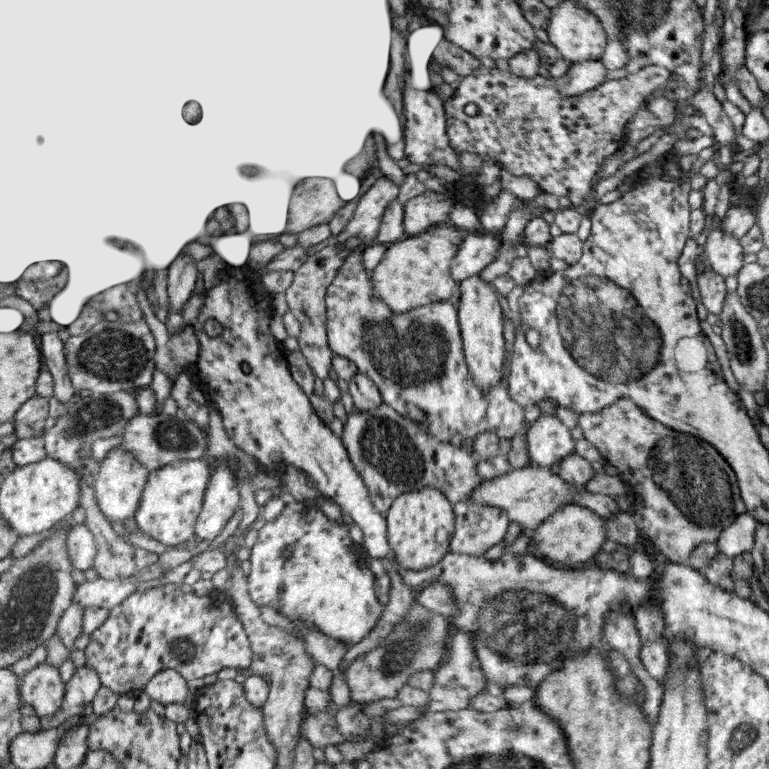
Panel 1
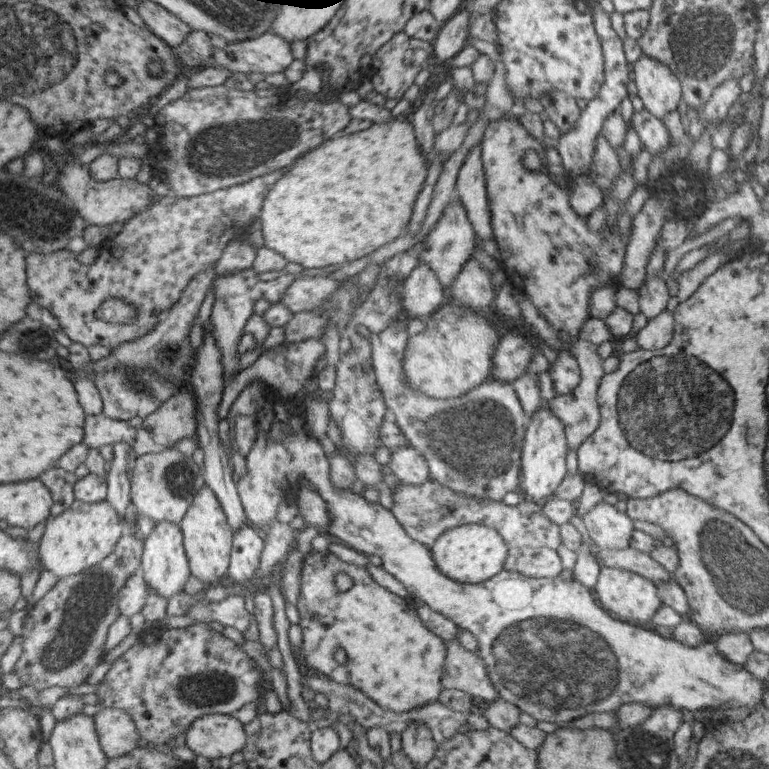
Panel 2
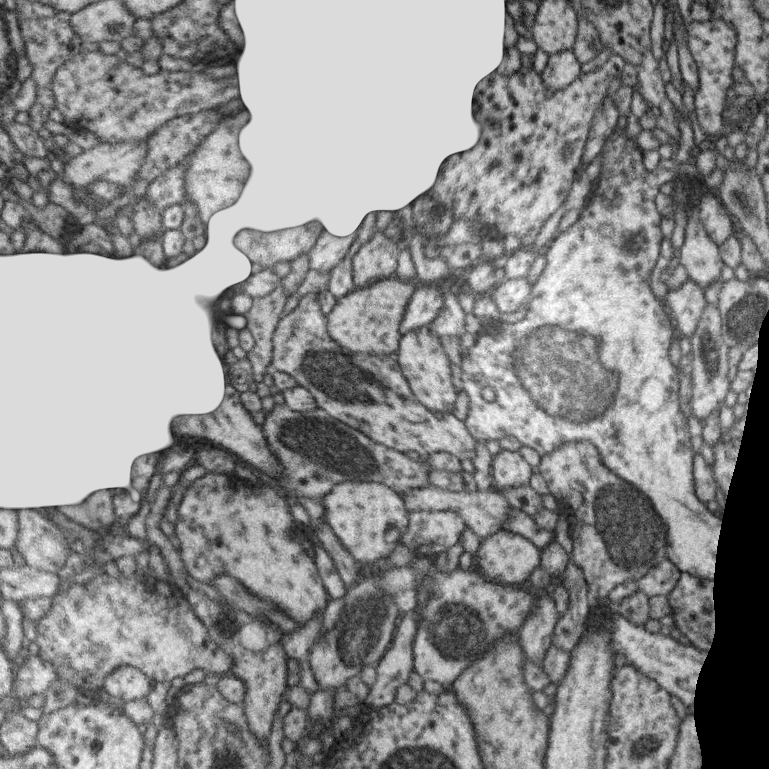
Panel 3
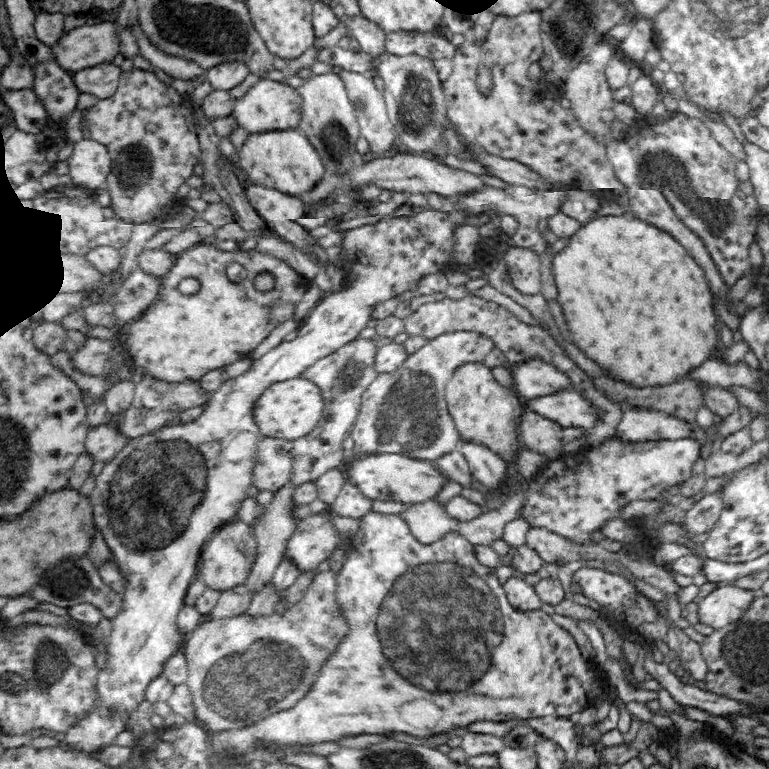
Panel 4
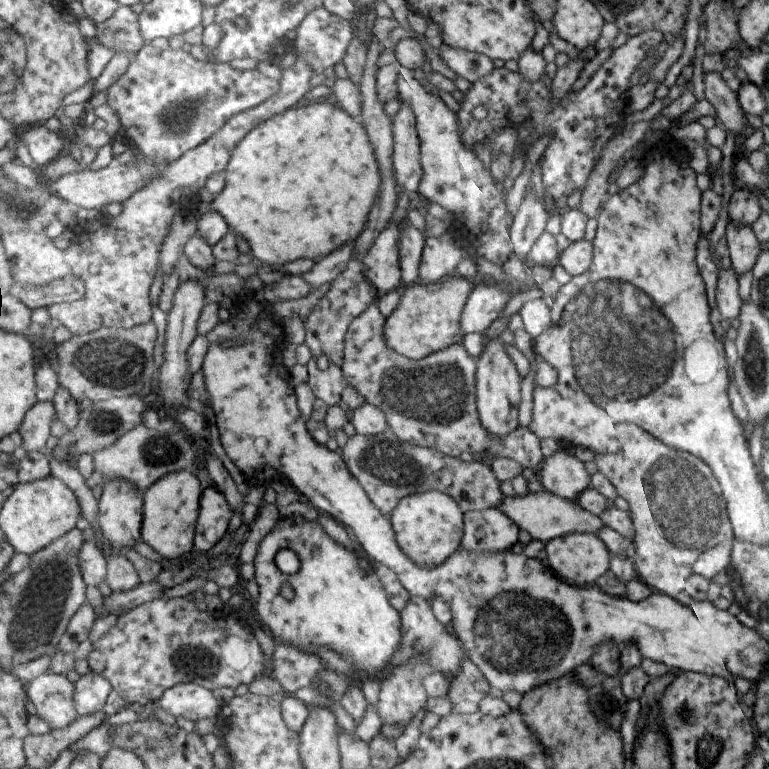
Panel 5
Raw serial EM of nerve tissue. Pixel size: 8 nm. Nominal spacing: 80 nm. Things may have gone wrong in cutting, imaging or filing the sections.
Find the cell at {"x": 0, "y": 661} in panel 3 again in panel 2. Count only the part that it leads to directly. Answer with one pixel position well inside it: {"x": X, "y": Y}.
{"x": 78, "y": 756}

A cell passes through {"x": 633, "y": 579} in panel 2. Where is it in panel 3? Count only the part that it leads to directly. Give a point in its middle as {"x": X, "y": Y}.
{"x": 504, "y": 557}

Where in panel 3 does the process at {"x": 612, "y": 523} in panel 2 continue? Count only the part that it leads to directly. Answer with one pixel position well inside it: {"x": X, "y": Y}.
{"x": 509, "y": 468}

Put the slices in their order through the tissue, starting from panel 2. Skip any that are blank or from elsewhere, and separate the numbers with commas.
2, 4, 5, 1, 3

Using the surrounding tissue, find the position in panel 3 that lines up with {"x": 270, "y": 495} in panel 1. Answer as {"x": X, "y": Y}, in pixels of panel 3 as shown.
{"x": 182, "y": 472}

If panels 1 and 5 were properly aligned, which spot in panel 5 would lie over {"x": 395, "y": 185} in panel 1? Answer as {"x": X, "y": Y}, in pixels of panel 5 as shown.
{"x": 413, "y": 222}

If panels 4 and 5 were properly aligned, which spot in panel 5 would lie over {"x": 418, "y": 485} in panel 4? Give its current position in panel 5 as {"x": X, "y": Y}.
{"x": 502, "y": 379}

